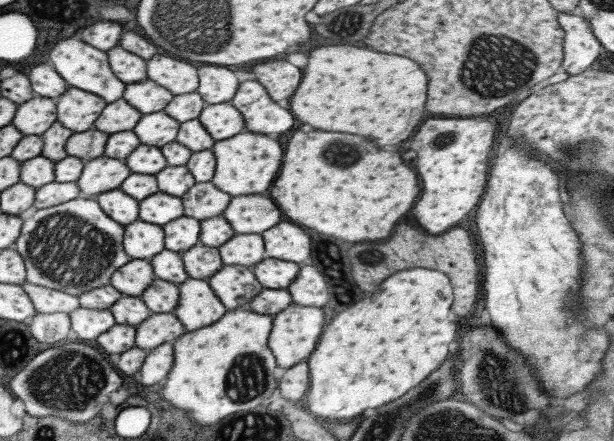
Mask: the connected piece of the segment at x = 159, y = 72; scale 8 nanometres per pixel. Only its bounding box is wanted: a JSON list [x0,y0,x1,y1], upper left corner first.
[146,55,199,95]

